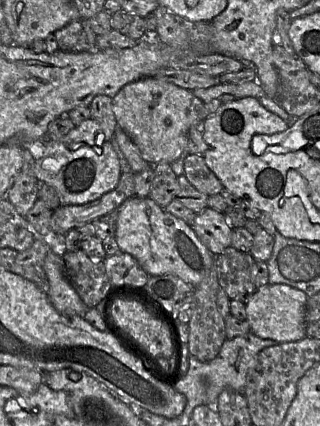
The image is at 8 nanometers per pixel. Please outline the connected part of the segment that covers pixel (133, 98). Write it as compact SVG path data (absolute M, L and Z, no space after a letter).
M142 78L123 86L113 97L113 112L117 125L133 140L142 157L151 165L172 163L187 154L187 136L191 127L201 126L203 101L192 91L157 78Z

